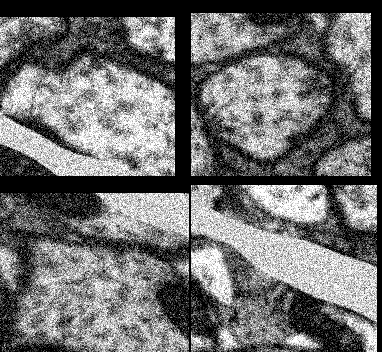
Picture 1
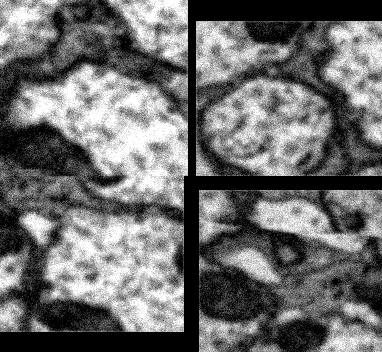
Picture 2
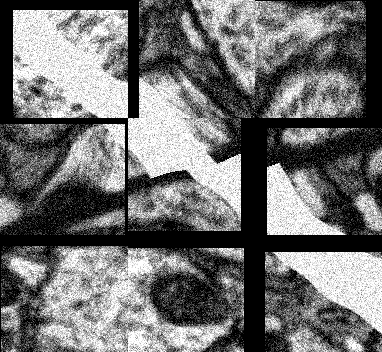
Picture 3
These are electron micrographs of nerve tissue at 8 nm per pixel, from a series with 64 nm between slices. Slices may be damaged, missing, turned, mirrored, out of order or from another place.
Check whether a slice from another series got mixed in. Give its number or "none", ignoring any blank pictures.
none

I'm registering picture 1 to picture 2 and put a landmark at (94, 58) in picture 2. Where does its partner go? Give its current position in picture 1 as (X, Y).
(105, 55)

